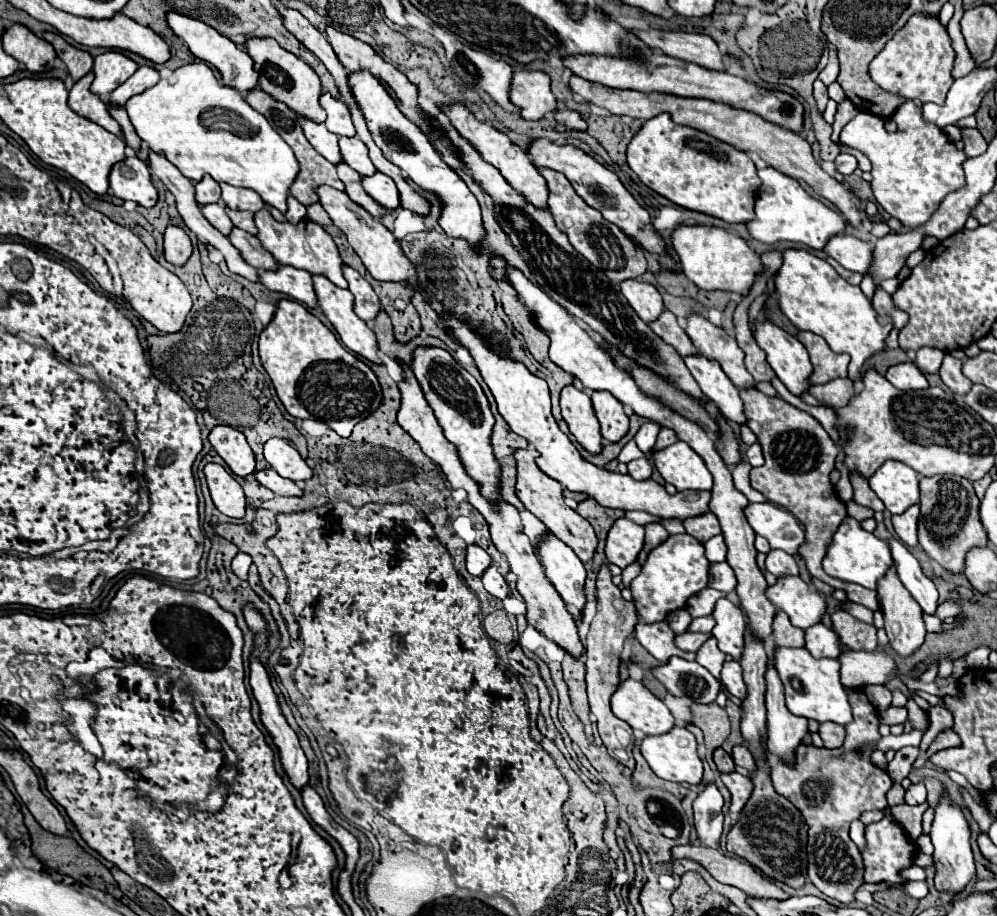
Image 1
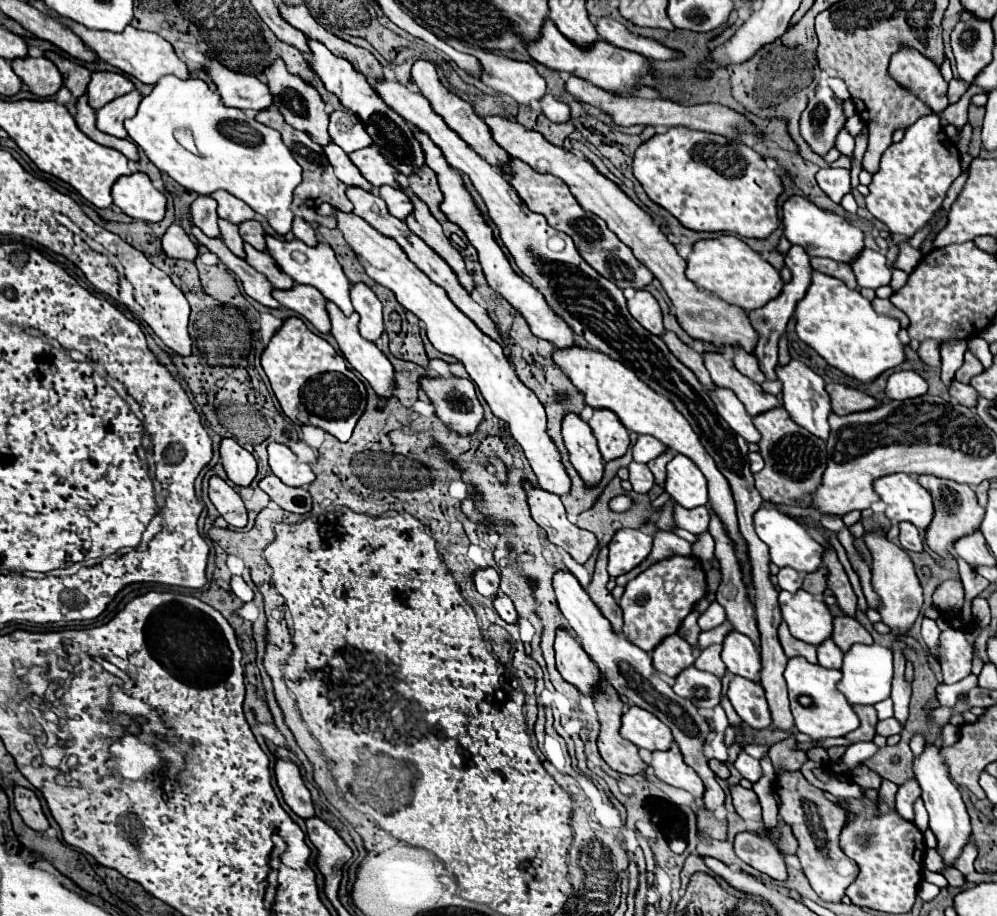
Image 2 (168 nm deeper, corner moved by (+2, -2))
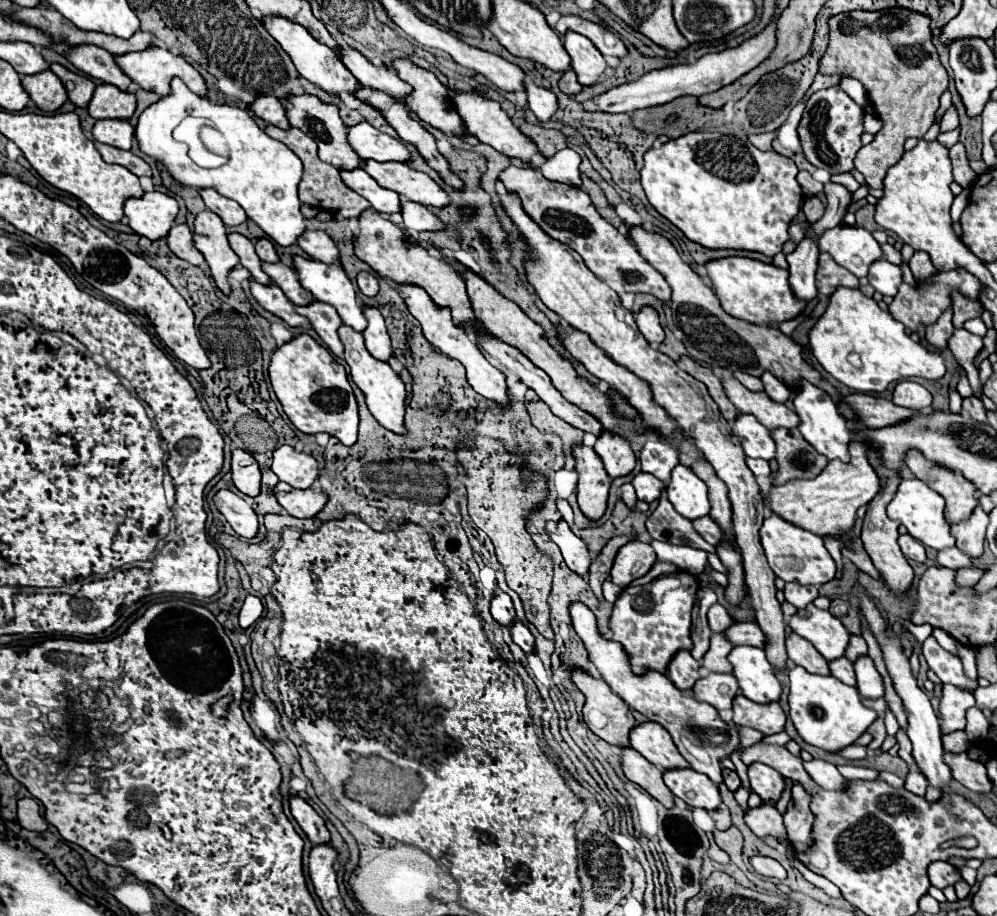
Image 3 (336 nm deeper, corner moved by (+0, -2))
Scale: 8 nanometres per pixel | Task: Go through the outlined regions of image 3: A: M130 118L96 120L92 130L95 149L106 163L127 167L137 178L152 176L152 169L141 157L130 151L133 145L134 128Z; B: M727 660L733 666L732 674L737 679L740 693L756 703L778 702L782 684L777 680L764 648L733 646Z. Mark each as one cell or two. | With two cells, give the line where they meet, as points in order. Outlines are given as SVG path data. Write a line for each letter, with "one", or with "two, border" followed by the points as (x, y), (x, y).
A: two, border (93, 139), (111, 145), (129, 150)
B: one

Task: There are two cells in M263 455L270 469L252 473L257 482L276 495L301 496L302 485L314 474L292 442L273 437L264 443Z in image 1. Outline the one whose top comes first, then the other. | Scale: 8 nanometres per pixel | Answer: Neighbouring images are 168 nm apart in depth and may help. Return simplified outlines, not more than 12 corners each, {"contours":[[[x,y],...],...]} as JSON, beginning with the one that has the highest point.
{"contours":[[[292,442],[264,443],[267,463],[303,484],[314,475]],[[274,469],[252,473],[276,495],[301,496],[302,485],[283,478]]]}

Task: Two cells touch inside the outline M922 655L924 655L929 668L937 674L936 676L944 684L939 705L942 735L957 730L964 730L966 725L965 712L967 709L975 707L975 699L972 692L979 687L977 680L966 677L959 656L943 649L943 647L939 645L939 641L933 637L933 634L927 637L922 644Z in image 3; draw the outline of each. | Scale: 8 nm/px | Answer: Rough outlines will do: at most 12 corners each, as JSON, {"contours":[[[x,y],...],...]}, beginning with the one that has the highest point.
{"contours":[[[933,634],[922,655],[943,684],[969,692],[979,687],[964,674],[959,656]],[[944,684],[939,716],[942,735],[964,730],[972,692]]]}

